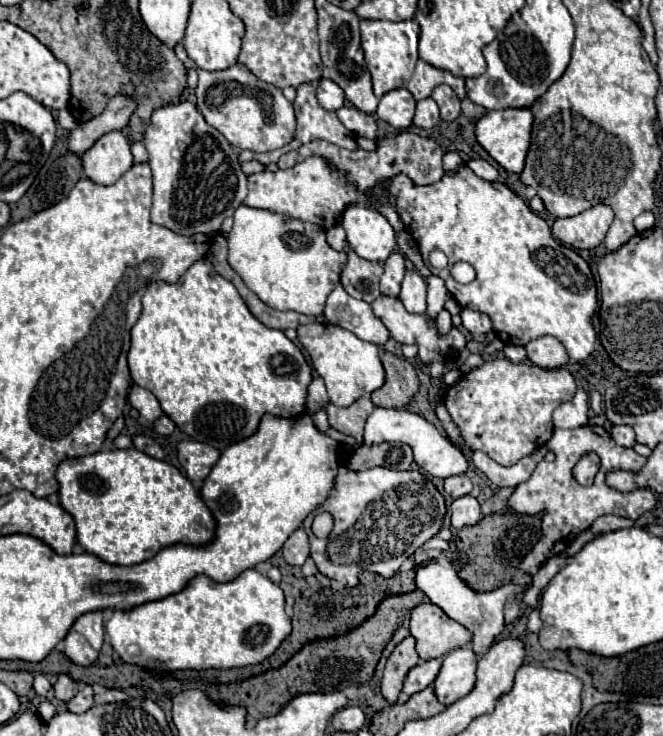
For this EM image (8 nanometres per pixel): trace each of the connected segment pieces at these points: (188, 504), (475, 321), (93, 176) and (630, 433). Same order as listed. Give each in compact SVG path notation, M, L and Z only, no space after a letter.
M136 448L126 450L102 450L90 456L66 458L58 464L54 474L58 480L60 506L74 518L76 540L88 552L98 556L102 562L132 566L150 560L158 550L172 544L206 544L214 538L214 518L200 494L194 490L192 482L180 474L168 462L156 460L138 452Z
M462 310L462 326L474 334L474 336L480 336L480 334L488 334L492 332L492 320L482 314L482 312L476 312L476 310Z
M118 130L102 136L82 154L84 176L100 186L112 186L132 168L132 154L126 136Z
M614 426L610 430L610 436L618 446L624 446L624 448L632 448L636 444L636 434L630 426Z

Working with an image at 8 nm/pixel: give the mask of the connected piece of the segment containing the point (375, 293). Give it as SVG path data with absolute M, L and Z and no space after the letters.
M348 252L342 284L350 296L372 302L380 296L378 282L380 282L382 272L384 272L384 266L380 262L370 262L370 260L360 258L356 252Z

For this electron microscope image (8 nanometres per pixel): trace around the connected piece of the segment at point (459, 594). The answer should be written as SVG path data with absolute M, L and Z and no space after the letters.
M440 558L438 562L428 562L422 568L416 568L416 586L418 590L422 590L434 604L438 604L452 620L458 620L462 626L466 626L474 638L472 638L472 650L482 656L492 642L502 634L504 630L504 604L508 600L518 598L532 582L532 576L526 572L520 572L518 576L514 576L514 580L510 584L504 584L496 590L490 592L478 592L474 588L470 588L458 574L456 566L448 560L448 558Z

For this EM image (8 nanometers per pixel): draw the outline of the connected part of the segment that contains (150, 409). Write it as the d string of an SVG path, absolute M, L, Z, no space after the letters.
M136 384L132 386L128 400L130 400L130 406L140 412L138 422L140 422L142 426L152 426L154 420L162 416L162 408L160 408L156 396L154 396L152 392L148 392L148 390L136 386Z

